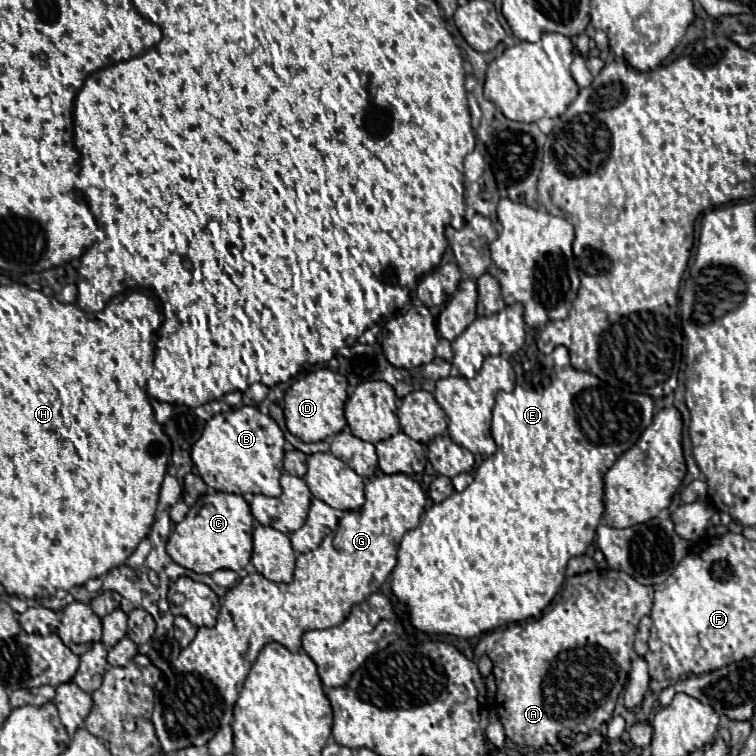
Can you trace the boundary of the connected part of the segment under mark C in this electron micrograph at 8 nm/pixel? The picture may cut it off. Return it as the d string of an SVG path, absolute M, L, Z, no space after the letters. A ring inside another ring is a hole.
M207 493L201 495L189 509L187 517L177 523L167 541L171 559L195 573L213 573L217 569L241 571L251 559L253 547L253 515L247 501L235 493Z

